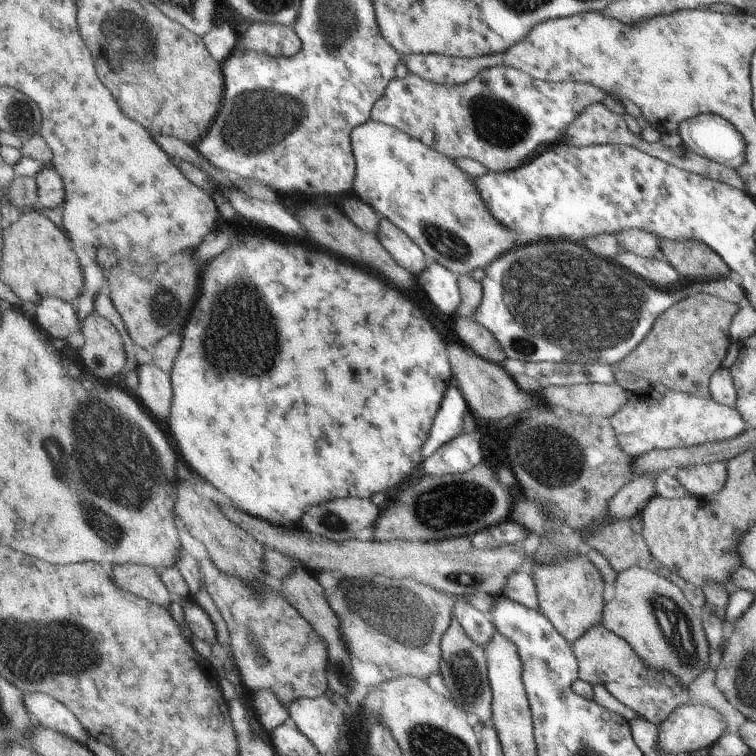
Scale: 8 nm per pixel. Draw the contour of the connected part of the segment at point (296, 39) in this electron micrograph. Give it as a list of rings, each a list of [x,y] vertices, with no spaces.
[[[253,23],[241,40],[242,48],[270,53],[272,57],[293,57],[302,48],[298,27],[280,23]]]

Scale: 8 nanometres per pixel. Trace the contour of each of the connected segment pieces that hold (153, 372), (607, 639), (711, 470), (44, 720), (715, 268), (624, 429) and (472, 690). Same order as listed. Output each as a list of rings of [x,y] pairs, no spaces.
[[[155,363],[138,368],[141,385],[137,395],[146,404],[152,414],[160,418],[170,418],[174,402],[174,383],[171,373]]]
[[[604,625],[588,628],[580,638],[571,643],[571,649],[578,661],[579,679],[591,685],[604,685],[604,688],[624,706],[628,706],[637,712],[638,716],[652,721],[657,726],[690,700],[689,687],[684,687],[676,675],[651,669],[627,640]]]
[[[720,461],[688,465],[675,470],[674,474],[689,493],[699,498],[707,498],[719,493],[724,488],[727,479],[727,468]]]
[[[30,692],[26,704],[36,721],[67,734],[85,745],[90,744],[91,734],[76,713],[61,700],[56,700],[44,692]]]
[[[662,237],[658,240],[662,258],[674,267],[685,282],[733,277],[722,258],[699,240],[677,241]]]
[[[652,387],[644,392],[627,391],[627,401],[610,420],[618,446],[634,459],[650,451],[695,447],[704,443],[734,439],[750,427],[736,407],[682,391],[656,393]]]
[[[452,617],[449,627],[441,637],[441,669],[442,680],[450,691],[450,699],[461,704],[469,714],[480,720],[484,725],[489,724],[494,712],[494,692],[491,688],[490,677],[487,671],[487,660],[483,648],[470,640],[460,623]]]

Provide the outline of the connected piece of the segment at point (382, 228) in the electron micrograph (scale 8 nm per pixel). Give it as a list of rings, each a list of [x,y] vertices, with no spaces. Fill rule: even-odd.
[[[380,218],[378,231],[375,234],[388,254],[413,276],[428,268],[429,259],[423,249],[391,221]]]

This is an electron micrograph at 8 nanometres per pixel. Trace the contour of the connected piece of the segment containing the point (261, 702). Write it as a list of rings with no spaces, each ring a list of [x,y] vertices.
[[[270,689],[256,692],[251,703],[263,729],[271,735],[279,726],[291,721],[291,711]]]

